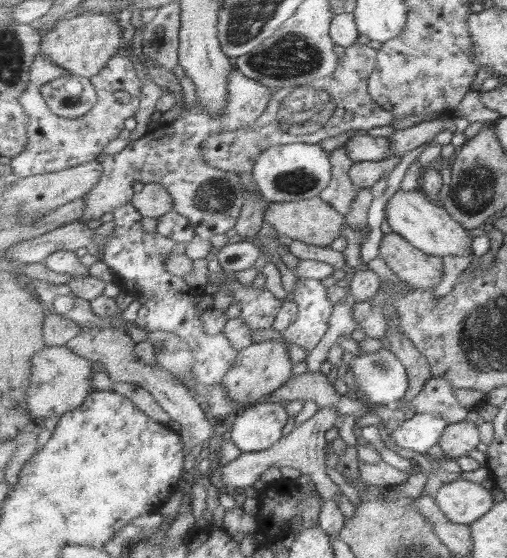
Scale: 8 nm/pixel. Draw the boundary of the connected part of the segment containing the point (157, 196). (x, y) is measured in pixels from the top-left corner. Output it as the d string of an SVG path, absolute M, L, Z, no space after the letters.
M160 183L144 184L143 189L134 194L132 204L144 217L158 218L174 209L173 196Z

